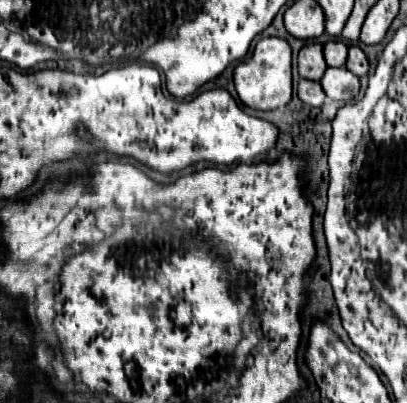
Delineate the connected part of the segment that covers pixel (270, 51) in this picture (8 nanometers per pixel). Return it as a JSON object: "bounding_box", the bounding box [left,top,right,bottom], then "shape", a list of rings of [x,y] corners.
{"bounding_box":[233,38,293,110],"shape":[[[261,38],[251,58],[243,60],[233,74],[239,100],[253,110],[275,110],[289,104],[293,94],[291,46],[283,38]]]}

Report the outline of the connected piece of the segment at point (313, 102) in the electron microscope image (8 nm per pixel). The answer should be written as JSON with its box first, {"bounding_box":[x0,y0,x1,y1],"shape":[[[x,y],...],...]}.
{"bounding_box":[299,80,325,106],"shape":[[[299,80],[299,98],[309,106],[321,106],[325,100],[325,92],[315,80]]]}

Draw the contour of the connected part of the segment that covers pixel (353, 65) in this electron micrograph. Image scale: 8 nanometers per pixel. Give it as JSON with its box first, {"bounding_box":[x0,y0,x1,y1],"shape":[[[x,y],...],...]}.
{"bounding_box":[345,44,369,76],"shape":[[[355,44],[349,48],[349,56],[347,56],[347,64],[345,64],[355,76],[365,76],[369,70],[369,60],[365,56],[365,52]]]}

